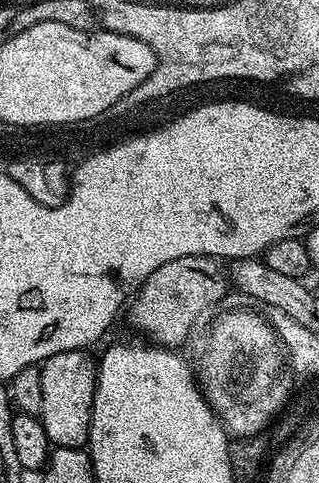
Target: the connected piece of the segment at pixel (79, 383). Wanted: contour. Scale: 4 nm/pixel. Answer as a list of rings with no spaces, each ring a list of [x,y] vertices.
[[[79,350],[76,352],[61,352],[60,354],[56,354],[52,358],[48,358],[47,360],[42,361],[40,365],[42,370],[42,381],[44,382],[44,410],[42,411],[40,419],[42,421],[42,425],[44,426],[44,434],[48,434],[48,438],[50,439],[51,445],[53,445],[54,448],[72,447],[81,449],[83,445],[85,445],[87,441],[89,441],[92,435],[90,423],[92,422],[92,418],[96,414],[96,401],[94,399],[94,395],[96,394],[96,386],[99,383],[98,365],[96,363],[95,357],[90,357],[90,354],[91,353],[86,350]]]

